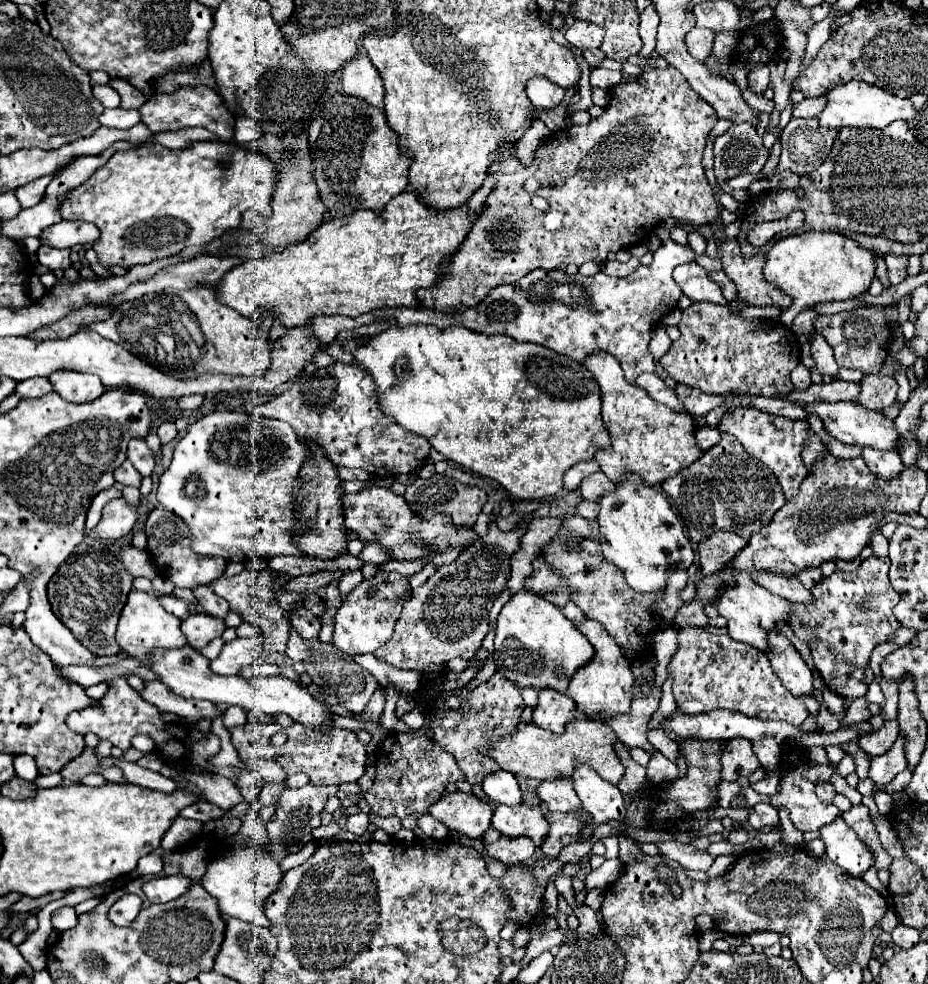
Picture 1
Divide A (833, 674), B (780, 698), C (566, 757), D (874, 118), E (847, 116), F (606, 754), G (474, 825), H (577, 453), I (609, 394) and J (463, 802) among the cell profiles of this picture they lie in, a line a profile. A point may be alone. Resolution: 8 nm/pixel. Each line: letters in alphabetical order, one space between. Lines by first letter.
A
B
C F
D E
G J
H
I

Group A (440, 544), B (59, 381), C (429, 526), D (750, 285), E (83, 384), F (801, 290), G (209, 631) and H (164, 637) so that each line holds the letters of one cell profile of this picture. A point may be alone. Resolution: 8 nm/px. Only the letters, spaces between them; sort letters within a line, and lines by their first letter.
A C
B E
D
F
G
H

